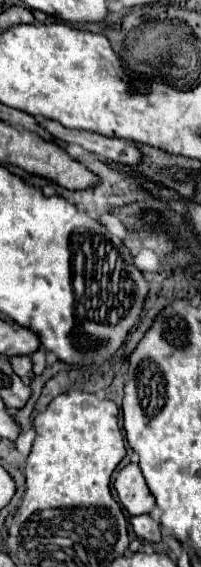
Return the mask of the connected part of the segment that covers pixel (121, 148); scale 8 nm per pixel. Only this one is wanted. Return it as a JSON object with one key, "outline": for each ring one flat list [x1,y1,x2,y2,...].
{"outline":[[44,120,40,122,54,138,68,142,68,144,78,144,82,148,86,148,88,152,98,154,104,160,112,160,116,164,128,164,134,166,138,164,138,160,142,160,142,152,126,140,120,138,106,138,94,132,82,132,82,130,68,130,62,124,54,122,54,120]]}

